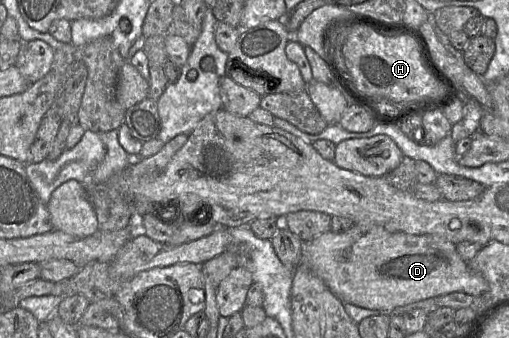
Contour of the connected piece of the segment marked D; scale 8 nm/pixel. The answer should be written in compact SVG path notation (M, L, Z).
M354 223L345 232L334 233L330 230L303 242L300 263L306 263L343 303L380 313L393 313L397 307L450 293L481 296L488 291L487 281L470 269L468 263L459 256L454 243L432 234L389 232L374 223Z

